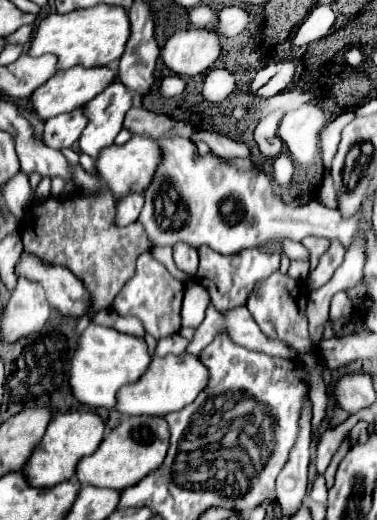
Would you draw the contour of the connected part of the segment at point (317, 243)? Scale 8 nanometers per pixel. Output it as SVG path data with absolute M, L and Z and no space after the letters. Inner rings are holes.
M305 237L303 239L303 245L307 245L309 247L309 251L313 251L311 253L311 259L319 259L321 257L321 253L325 253L327 251L327 243L325 243L325 239L315 239L315 237ZM319 255L319 257L317 257Z

